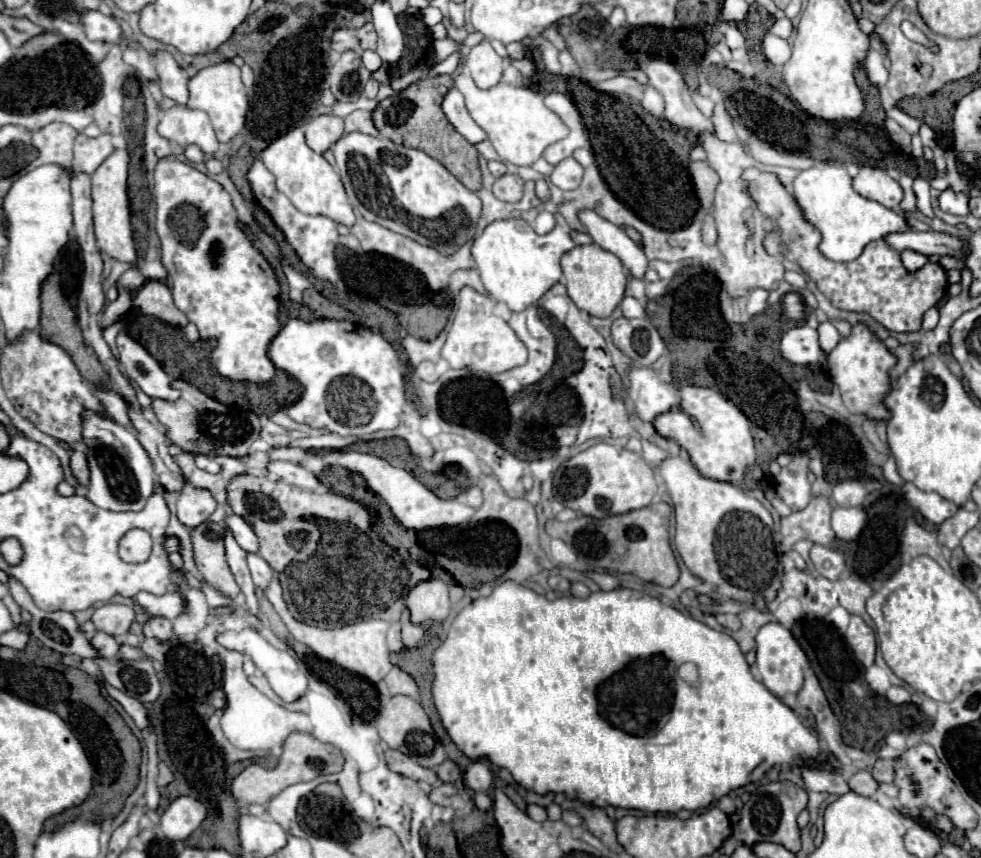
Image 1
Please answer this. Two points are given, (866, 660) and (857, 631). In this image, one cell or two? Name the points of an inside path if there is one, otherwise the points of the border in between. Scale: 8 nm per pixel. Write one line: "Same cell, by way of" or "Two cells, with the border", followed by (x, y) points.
Same cell, by way of (869, 645)

